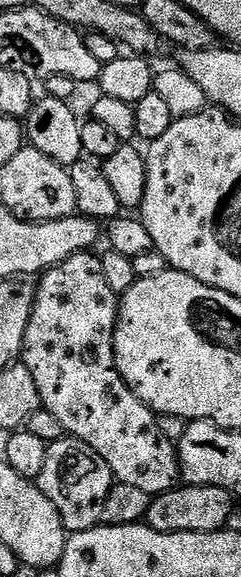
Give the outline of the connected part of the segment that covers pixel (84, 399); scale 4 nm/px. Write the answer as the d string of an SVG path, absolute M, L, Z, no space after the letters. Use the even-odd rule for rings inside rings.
M92 251L75 253L75 255L68 257L62 263L58 263L54 268L45 269L39 281L40 286L37 284L34 289L36 302L32 308L32 314L28 320L26 335L24 336L22 363L28 368L30 375L34 375L34 387L38 387L38 395L40 396L42 408L50 411L50 415L54 415L54 419L58 419L58 423L62 423L67 436L77 437L82 443L86 443L94 451L98 451L98 455L102 455L102 459L106 459L106 467L110 467L113 478L119 484L126 487L139 487L141 491L146 491L153 495L177 488L182 481L177 446L170 439L166 439L166 435L162 435L162 430L158 428L158 423L156 422L157 414L152 412L149 405L144 405L142 399L138 399L133 395L130 387L121 379L120 373L116 369L116 356L114 355L114 343L112 340L114 339L114 331L116 330L118 294L110 291L110 286L106 283L106 275L102 272L102 263L99 256Z

